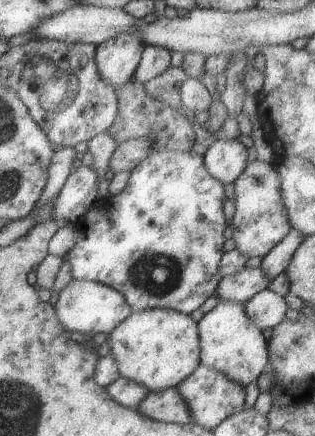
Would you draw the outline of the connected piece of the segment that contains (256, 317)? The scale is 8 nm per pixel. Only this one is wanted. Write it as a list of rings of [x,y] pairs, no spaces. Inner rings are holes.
[[[268,287],[248,299],[244,306],[247,317],[262,330],[271,329],[271,327],[273,328],[285,321],[285,313],[289,309],[285,298],[271,291]]]

